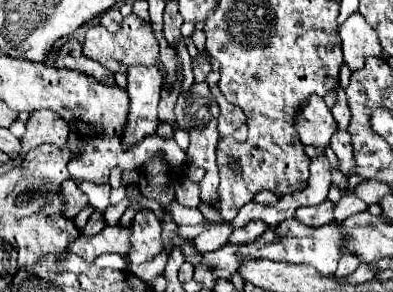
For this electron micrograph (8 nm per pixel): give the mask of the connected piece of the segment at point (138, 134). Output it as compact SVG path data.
M135 65L127 73L127 93L129 93L129 117L123 127L123 147L137 145L149 133L157 131L157 103L161 91L161 73L157 67Z

